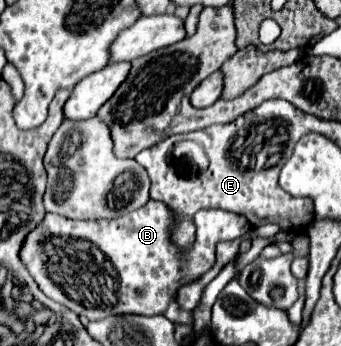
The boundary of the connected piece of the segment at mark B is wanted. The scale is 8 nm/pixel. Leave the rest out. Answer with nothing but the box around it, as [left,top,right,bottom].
[20,200,250,324]

